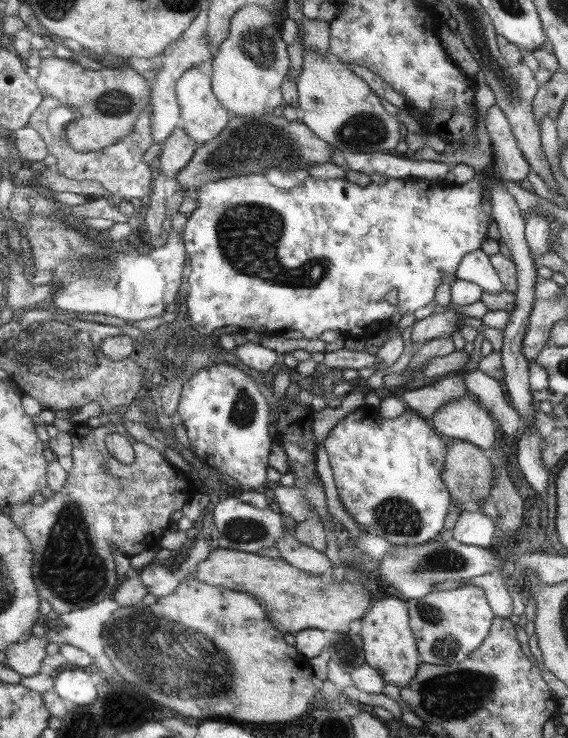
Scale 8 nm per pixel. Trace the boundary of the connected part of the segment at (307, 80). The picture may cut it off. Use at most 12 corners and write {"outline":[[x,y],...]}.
{"outline":[[303,50],[301,122],[344,154],[391,152],[399,124],[366,82]]}

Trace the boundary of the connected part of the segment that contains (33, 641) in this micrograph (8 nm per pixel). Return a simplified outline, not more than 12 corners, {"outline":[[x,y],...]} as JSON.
{"outline":[[31,636],[5,650],[5,664],[22,677],[44,671],[47,643]]}

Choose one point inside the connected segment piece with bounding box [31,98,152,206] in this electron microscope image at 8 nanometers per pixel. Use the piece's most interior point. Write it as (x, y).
(118, 168)

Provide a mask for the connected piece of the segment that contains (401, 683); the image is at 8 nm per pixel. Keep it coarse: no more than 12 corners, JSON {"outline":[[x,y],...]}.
{"outline":[[373,601],[359,632],[364,662],[405,687],[418,650],[405,601]]}

